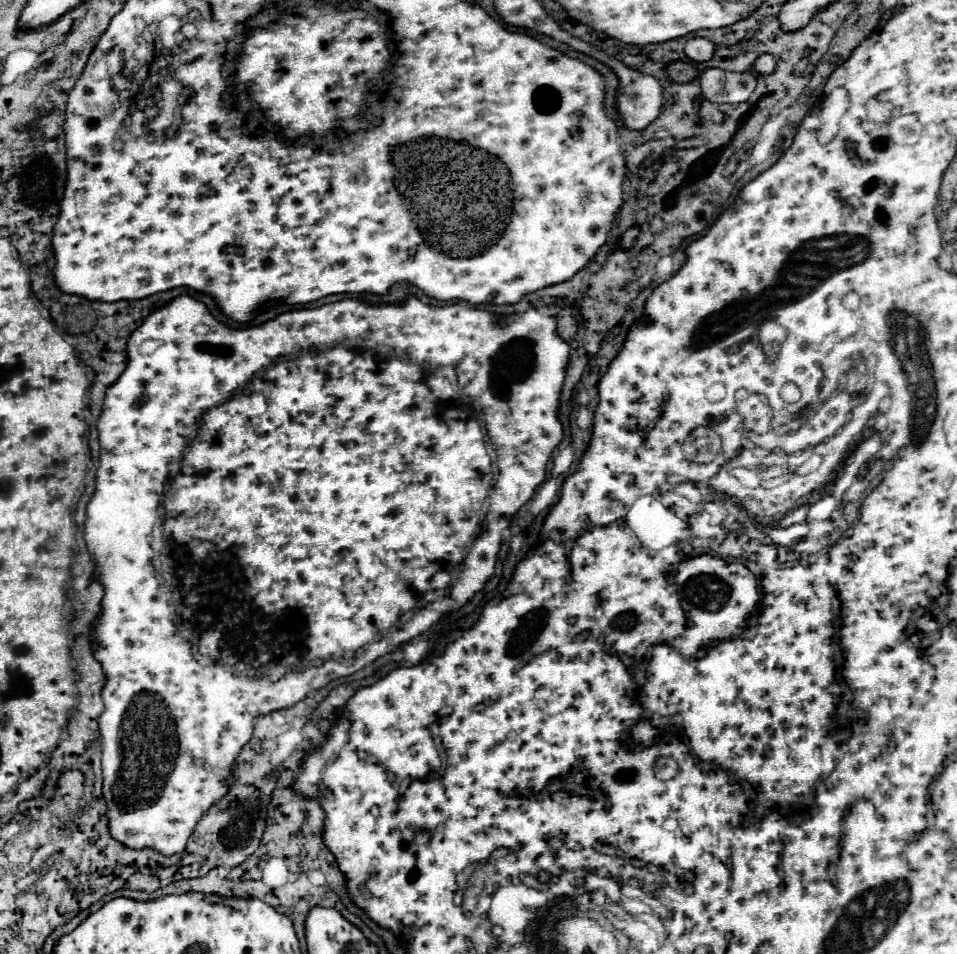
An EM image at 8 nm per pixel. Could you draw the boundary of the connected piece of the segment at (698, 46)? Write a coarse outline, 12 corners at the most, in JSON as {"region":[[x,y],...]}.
{"region":[[692,37],[684,47],[694,63],[708,61],[714,45],[708,39]]}

